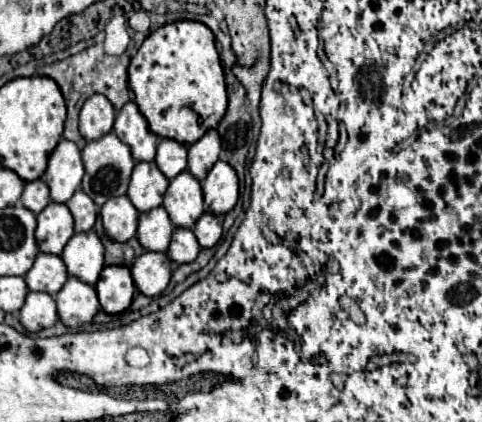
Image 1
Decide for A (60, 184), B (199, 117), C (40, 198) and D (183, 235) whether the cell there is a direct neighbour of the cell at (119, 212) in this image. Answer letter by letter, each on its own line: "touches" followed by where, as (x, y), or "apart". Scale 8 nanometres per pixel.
A: apart
B: apart
C: apart
D: apart

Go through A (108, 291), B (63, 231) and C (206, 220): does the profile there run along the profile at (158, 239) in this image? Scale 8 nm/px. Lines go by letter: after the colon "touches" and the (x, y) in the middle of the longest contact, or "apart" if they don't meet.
A: apart
B: apart
C: apart

